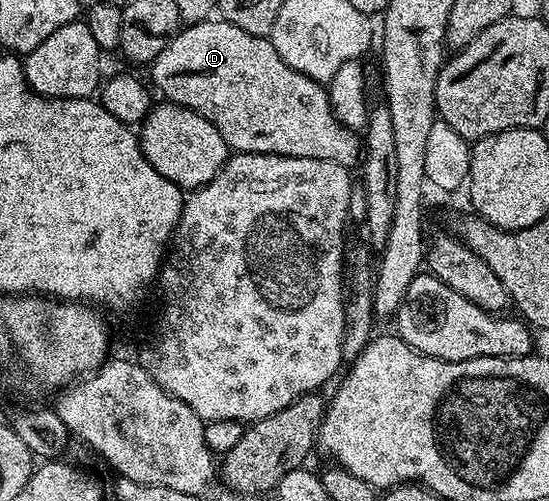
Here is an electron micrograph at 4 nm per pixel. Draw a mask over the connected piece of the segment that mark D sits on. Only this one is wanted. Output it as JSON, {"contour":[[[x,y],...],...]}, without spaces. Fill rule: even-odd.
{"contour":[[[206,20],[204,22],[194,22],[178,29],[177,35],[155,56],[155,60],[148,67],[149,74],[153,77],[152,85],[161,89],[161,98],[175,103],[176,106],[186,106],[188,110],[194,110],[199,116],[211,120],[215,128],[219,128],[219,136],[223,136],[226,146],[230,151],[239,154],[278,154],[279,156],[291,156],[292,158],[314,158],[315,160],[327,160],[346,168],[353,168],[358,165],[359,159],[363,154],[363,142],[359,137],[358,131],[347,129],[335,116],[335,112],[329,103],[329,91],[320,82],[304,75],[302,71],[284,62],[283,57],[275,50],[270,39],[260,34],[243,32],[243,28],[235,28],[235,24],[224,20]]]}

